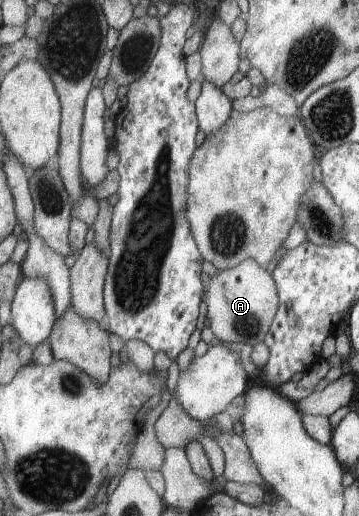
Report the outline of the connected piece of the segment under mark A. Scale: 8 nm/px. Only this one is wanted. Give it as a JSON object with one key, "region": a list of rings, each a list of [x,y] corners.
{"region":[[[248,258],[240,262],[236,267],[219,270],[215,276],[210,277],[210,283],[205,294],[205,302],[208,305],[206,316],[209,318],[209,327],[218,340],[230,344],[236,342],[237,344],[255,346],[257,343],[265,341],[281,301],[278,284],[273,273],[266,271],[266,268],[262,267],[258,261]]]}

